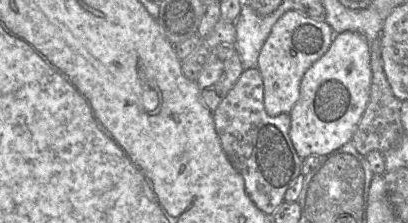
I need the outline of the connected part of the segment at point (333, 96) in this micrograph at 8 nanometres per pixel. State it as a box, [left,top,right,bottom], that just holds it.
[289,32,372,159]

